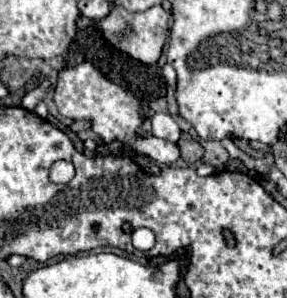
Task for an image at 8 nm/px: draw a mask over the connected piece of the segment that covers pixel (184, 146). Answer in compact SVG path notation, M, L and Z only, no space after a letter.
M183 133L183 137L179 139L179 147L181 147L181 157L183 157L185 163L193 165L193 163L197 163L197 161L203 159L205 149L197 141L193 141L187 133Z

